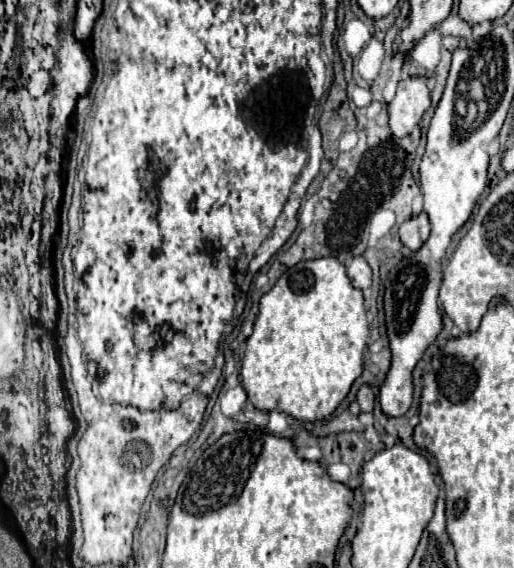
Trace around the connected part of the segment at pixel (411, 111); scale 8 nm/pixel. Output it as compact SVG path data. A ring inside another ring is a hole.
M407 78L399 82L397 94L389 104L389 126L393 134L399 138L409 136L429 106L431 96L425 78Z

